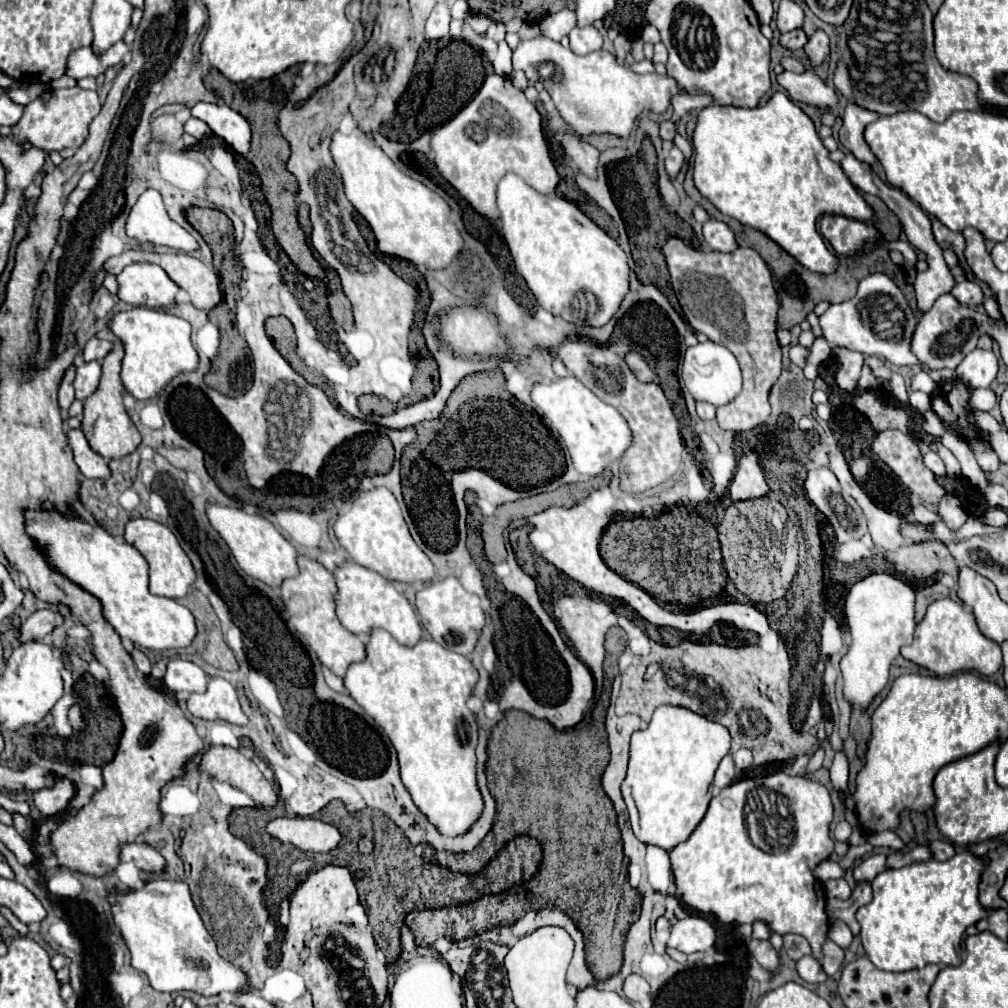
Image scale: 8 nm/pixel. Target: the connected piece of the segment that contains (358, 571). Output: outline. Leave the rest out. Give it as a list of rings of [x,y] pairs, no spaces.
[[[354,562],[342,564],[334,572],[334,578],[336,578],[338,590],[340,590],[340,594],[336,598],[338,618],[352,634],[370,636],[372,630],[384,628],[404,646],[418,644],[418,640],[422,638],[422,628],[418,622],[418,616],[416,616],[412,604],[408,602],[408,598],[402,592],[398,592],[390,580],[386,580],[384,576],[380,576],[360,564],[354,564]]]

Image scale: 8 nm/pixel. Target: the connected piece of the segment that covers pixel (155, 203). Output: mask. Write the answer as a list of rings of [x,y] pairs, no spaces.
[[[146,190],[140,196],[128,216],[126,232],[130,238],[140,242],[170,246],[184,252],[194,252],[200,248],[196,238],[186,228],[168,218],[162,198],[156,190]]]

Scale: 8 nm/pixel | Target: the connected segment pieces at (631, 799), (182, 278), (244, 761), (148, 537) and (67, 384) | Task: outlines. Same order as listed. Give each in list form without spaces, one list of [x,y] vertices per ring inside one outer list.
[[[660,706],[656,708],[646,730],[632,734],[630,744],[630,764],[628,774],[622,786],[622,794],[628,806],[630,824],[638,840],[644,844],[660,846],[662,850],[674,850],[678,842],[684,842],[692,830],[704,818],[710,804],[710,786],[714,780],[714,772],[720,760],[730,750],[730,734],[722,724],[714,724],[712,720],[692,714],[680,706]]]
[[[126,250],[126,252],[120,254],[120,256],[108,258],[108,260],[104,262],[104,270],[106,270],[108,274],[114,274],[114,276],[116,276],[116,274],[120,274],[128,264],[134,264],[134,262],[150,262],[150,264],[162,266],[162,268],[166,270],[166,274],[168,274],[182,290],[188,292],[192,304],[194,304],[196,308],[200,308],[200,310],[212,310],[214,306],[218,306],[218,304],[224,300],[222,290],[220,290],[220,278],[218,278],[218,274],[216,274],[212,268],[208,268],[206,264],[202,264],[198,258],[188,256],[188,254],[156,254],[156,252],[144,252],[144,250]]]
[[[212,746],[204,752],[200,768],[212,778],[228,782],[254,798],[258,806],[274,808],[280,800],[278,790],[268,782],[258,766],[240,750],[230,746]]]
[[[136,518],[126,524],[124,540],[132,544],[148,562],[148,578],[150,578],[150,592],[156,596],[166,598],[182,598],[186,596],[188,588],[196,580],[194,566],[182,546],[178,544],[178,538],[172,534],[172,530],[160,522],[148,520],[148,518]]]
[[[70,366],[70,368],[66,370],[66,374],[64,374],[62,384],[60,384],[60,396],[58,396],[58,400],[60,400],[60,408],[62,408],[62,410],[68,410],[70,404],[76,400],[76,398],[74,398],[74,386],[72,386],[72,382],[74,382],[74,372],[76,372],[76,366]]]

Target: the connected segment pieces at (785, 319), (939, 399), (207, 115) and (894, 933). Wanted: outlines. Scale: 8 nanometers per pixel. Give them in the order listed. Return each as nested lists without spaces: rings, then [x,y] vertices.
[[[690,172],[686,174],[684,190],[686,190],[686,194],[688,194],[694,202],[698,202],[712,218],[716,218],[716,220],[728,224],[730,230],[736,234],[738,244],[740,244],[740,246],[746,246],[746,248],[754,248],[754,250],[764,258],[764,262],[768,264],[768,268],[772,270],[774,278],[776,278],[776,280],[782,280],[782,282],[776,282],[776,284],[774,284],[774,286],[776,286],[776,292],[778,292],[778,296],[780,296],[780,298],[778,298],[778,300],[780,300],[778,328],[788,328],[788,330],[790,330],[792,326],[804,322],[806,316],[814,310],[814,306],[816,306],[818,302],[824,302],[824,300],[826,300],[826,302],[832,302],[832,304],[836,304],[836,302],[846,302],[848,298],[852,298],[852,296],[856,294],[858,282],[860,282],[864,276],[868,276],[868,274],[872,274],[872,272],[876,272],[876,270],[878,270],[878,272],[884,272],[884,274],[888,274],[888,276],[892,276],[900,288],[906,288],[906,292],[910,292],[910,290],[908,290],[910,286],[906,284],[906,272],[904,272],[904,268],[902,268],[902,266],[896,266],[896,264],[888,258],[888,252],[870,252],[870,254],[866,254],[866,256],[862,256],[862,258],[858,258],[858,260],[844,260],[844,264],[840,262],[840,268],[836,270],[836,274],[830,274],[830,276],[816,274],[816,272],[810,272],[810,270],[806,270],[804,266],[800,266],[790,254],[786,254],[786,252],[784,252],[776,242],[772,242],[766,234],[758,232],[758,230],[754,230],[754,228],[750,228],[750,226],[744,226],[744,224],[736,222],[734,218],[730,218],[730,216],[718,212],[716,206],[712,206],[712,202],[710,202],[708,198],[704,198],[704,196],[696,190]]]
[[[964,380],[944,382],[938,384],[932,394],[932,410],[948,428],[958,432],[960,438],[964,438],[966,442],[980,440],[990,446],[990,436],[968,420],[970,398],[972,398],[972,386],[968,382]]]
[[[198,102],[190,112],[192,112],[192,116],[204,120],[212,128],[212,132],[216,136],[224,138],[238,154],[242,154],[242,156],[248,154],[250,138],[252,138],[250,124],[236,110],[232,110],[224,102],[220,102],[220,104]]]
[[[958,850],[952,858],[938,862],[926,860],[904,866],[900,870],[884,870],[872,880],[874,900],[856,912],[856,920],[862,928],[860,938],[870,962],[884,972],[906,972],[924,968],[926,964],[958,966],[962,962],[962,938],[968,926],[986,918],[986,908],[978,902],[978,884],[982,878],[982,858],[970,850]]]

